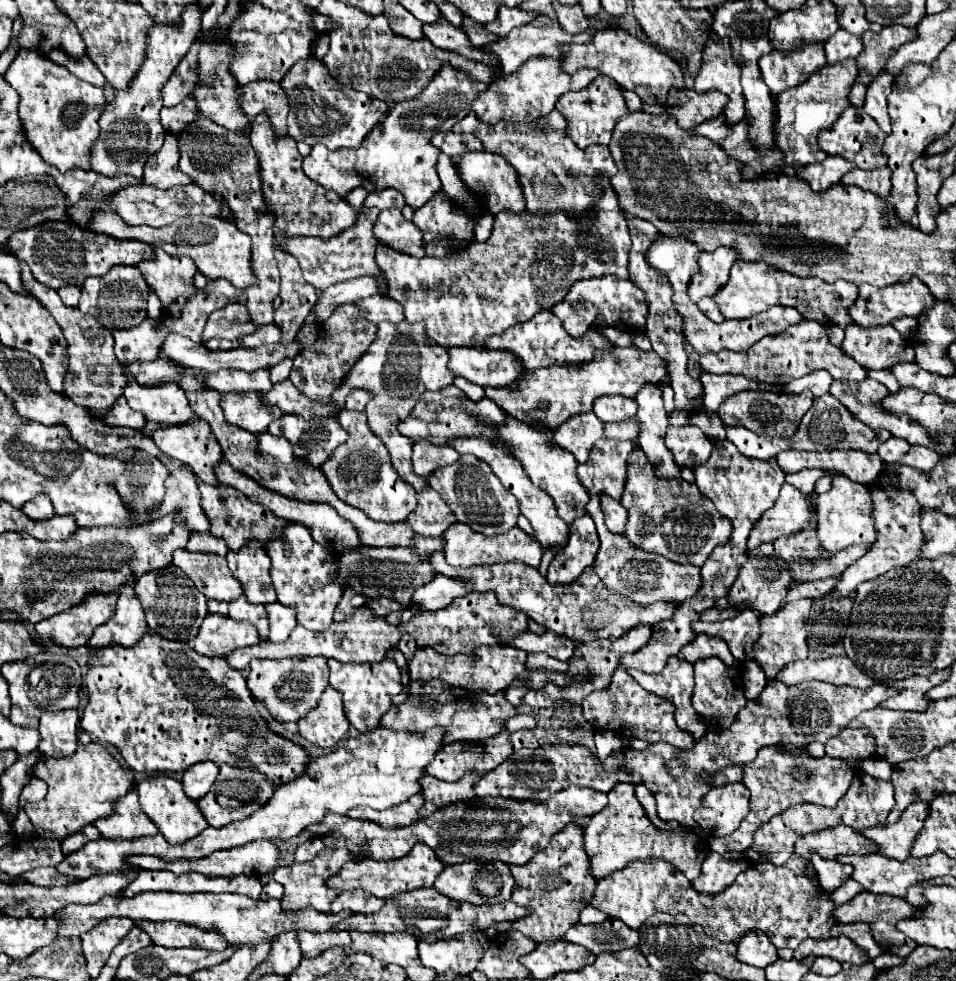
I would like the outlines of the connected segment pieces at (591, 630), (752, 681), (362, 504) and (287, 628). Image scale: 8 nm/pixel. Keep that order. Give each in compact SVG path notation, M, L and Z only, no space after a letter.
M434 553L430 557L430 563L436 573L454 577L454 579L464 579L472 583L476 593L486 593L490 589L496 591L498 601L502 605L510 605L518 611L528 613L538 625L544 629L558 633L562 637L570 637L572 641L586 643L594 639L618 639L622 637L628 629L632 629L638 623L648 623L656 625L662 619L670 619L676 611L676 603L654 603L654 605L636 605L634 601L626 597L618 597L616 593L610 593L600 577L594 573L594 569L586 569L578 581L572 581L570 585L550 585L544 575L536 567L522 565L520 561L508 561L508 563L498 563L498 565L486 565L486 567L466 567L466 569L456 569L450 567L444 561L442 553Z
M746 661L746 663L744 663L742 683L744 683L746 699L748 699L748 701L756 701L768 681L766 681L766 675L762 673L762 669L760 669L760 665L758 665L756 661Z
M342 409L338 421L348 431L350 439L344 445L340 445L334 451L334 455L320 467L332 491L344 503L364 511L372 521L382 523L406 521L406 517L414 511L416 491L398 477L396 469L390 463L390 453L386 451L382 441L378 441L378 437L368 429L366 413Z
M276 603L266 605L266 613L268 613L268 621L270 621L270 633L268 639L274 643L282 643L286 641L286 637L290 635L290 631L296 627L296 613L294 609Z

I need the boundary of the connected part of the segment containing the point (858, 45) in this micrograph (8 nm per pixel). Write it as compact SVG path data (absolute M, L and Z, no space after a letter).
M838 29L826 43L826 59L828 63L838 63L850 57L858 57L862 51L862 41L860 37L854 37L852 33L846 33L844 29Z

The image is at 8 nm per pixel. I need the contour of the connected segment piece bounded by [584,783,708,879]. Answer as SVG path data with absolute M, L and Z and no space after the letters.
M618 783L608 793L608 805L600 813L590 817L588 825L584 827L584 845L590 857L590 875L594 879L602 879L622 869L630 861L660 857L676 865L686 875L686 879L696 879L702 861L708 857L708 843L700 839L694 831L686 827L678 827L676 831L656 829L644 815L644 809L634 795L634 787L626 783Z

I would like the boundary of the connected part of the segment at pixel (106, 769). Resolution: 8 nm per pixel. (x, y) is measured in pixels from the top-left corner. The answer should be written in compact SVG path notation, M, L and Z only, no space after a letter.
M98 743L78 745L74 755L62 759L40 755L34 769L30 769L30 777L46 781L48 795L38 803L26 803L24 811L36 827L38 835L52 839L64 839L84 829L84 825L94 823L100 817L108 817L116 799L126 795L134 785L134 771L116 761L106 751L106 747Z

